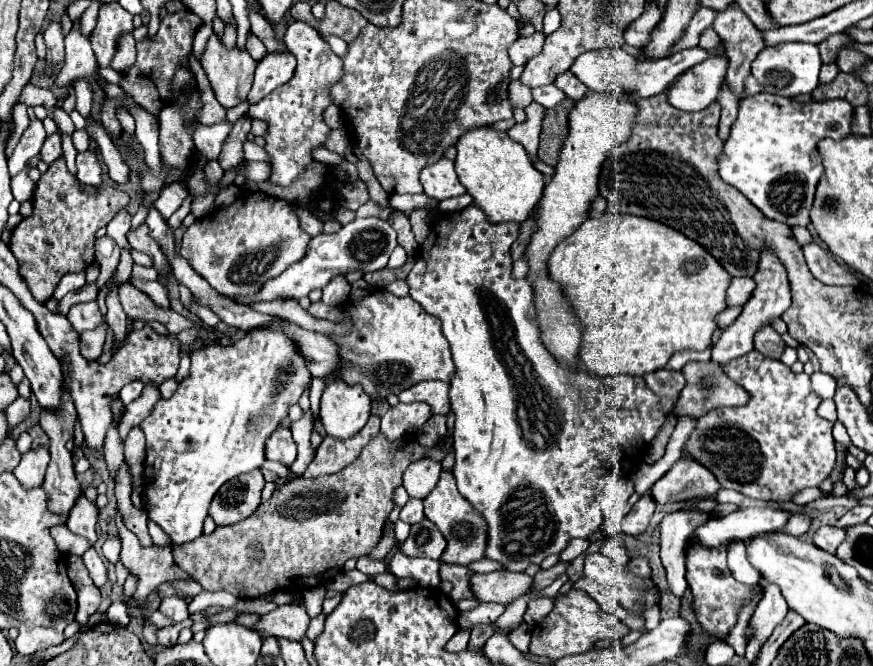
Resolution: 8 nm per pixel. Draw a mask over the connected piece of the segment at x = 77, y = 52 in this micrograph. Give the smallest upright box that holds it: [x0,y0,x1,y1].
[56,18,100,86]

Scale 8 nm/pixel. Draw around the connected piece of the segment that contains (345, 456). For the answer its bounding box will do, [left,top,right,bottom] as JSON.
[304,416,380,478]

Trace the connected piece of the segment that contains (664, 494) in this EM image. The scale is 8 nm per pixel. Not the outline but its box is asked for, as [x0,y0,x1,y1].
[650,460,720,504]

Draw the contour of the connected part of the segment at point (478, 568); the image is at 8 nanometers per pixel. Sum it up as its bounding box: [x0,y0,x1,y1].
[468,558,500,572]

